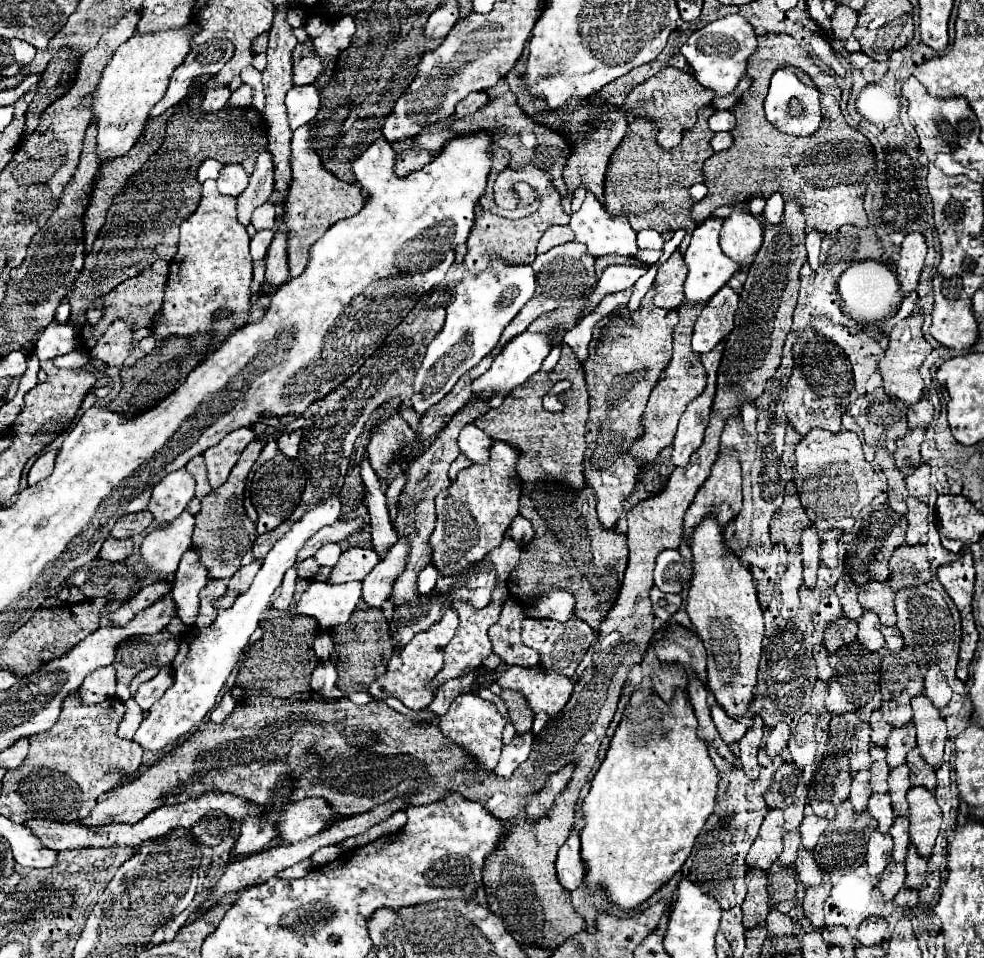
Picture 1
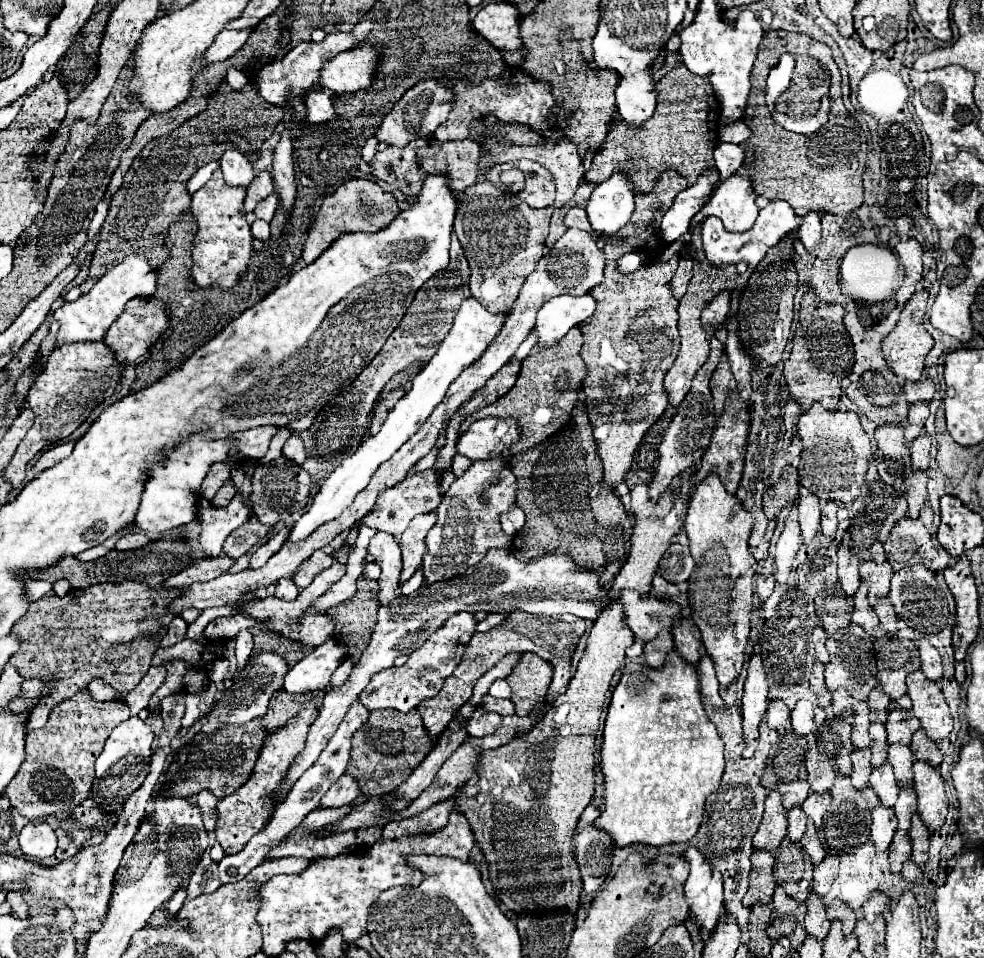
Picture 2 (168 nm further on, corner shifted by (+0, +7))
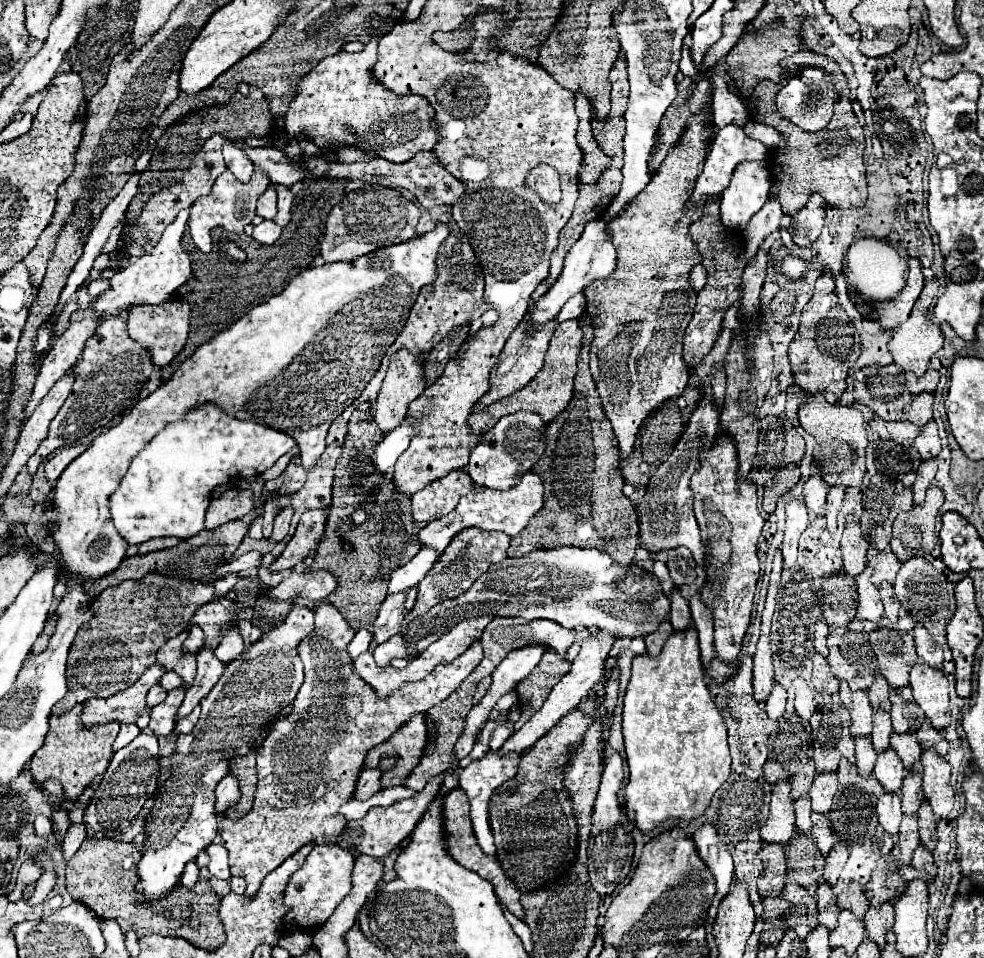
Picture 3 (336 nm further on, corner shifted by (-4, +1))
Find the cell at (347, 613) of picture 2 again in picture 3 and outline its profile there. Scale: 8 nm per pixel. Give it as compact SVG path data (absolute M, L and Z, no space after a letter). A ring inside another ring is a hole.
M393 486L391 494L377 494L375 498L365 500L363 506L367 508L367 520L361 526L349 526L347 518L327 518L325 538L317 548L311 570L325 568L333 572L337 588L327 596L327 600L337 606L355 632L361 628L373 632L379 606L387 596L387 576L419 552L421 546L415 542L415 534L423 524L411 522L411 514L407 514L411 502L407 496L401 500L393 498Z

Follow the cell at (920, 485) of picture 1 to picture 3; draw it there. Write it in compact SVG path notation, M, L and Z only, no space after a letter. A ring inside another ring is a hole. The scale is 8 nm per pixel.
M933 420L915 438L915 448L917 448L917 452L921 454L923 460L931 460L931 458L935 458L939 454L941 440L937 436L937 424Z

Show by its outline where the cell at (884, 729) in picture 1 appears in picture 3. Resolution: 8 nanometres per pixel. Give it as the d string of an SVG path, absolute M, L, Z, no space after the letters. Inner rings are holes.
M879 674L873 682L873 686L869 688L869 700L873 710L883 710L889 712L891 702L889 702L889 694L891 694L891 686L887 686L887 680Z

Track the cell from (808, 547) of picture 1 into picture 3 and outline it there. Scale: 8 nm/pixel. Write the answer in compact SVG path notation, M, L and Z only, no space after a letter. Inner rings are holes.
M819 472L811 474L809 480L803 486L803 502L805 502L807 510L813 516L821 516L823 514L825 496L827 496L827 484L823 482L823 478L819 478Z

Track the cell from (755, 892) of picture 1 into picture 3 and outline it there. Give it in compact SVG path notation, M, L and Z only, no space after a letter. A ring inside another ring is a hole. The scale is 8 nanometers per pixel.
M765 844L759 850L759 858L765 870L759 876L759 896L761 898L775 898L785 886L785 854L783 846Z

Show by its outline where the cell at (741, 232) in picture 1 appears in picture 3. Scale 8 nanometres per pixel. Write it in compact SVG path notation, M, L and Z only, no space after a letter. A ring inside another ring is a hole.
M741 162L735 168L729 186L721 194L721 210L719 210L721 222L727 228L743 230L747 226L747 222L751 220L751 216L755 212L759 212L763 208L763 204L769 200L769 186L771 186L771 174L769 174L765 162Z

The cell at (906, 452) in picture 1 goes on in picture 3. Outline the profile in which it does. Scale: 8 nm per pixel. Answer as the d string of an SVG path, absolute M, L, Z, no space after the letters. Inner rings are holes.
M921 392L913 398L911 406L907 406L905 418L911 424L923 428L931 420L931 406L933 406L933 394L931 392Z

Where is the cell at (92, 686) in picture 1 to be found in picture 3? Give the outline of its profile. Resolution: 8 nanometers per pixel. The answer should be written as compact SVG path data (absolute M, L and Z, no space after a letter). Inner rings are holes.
M155 664L149 666L143 676L129 686L123 692L117 692L109 698L93 698L85 702L83 710L83 726L93 726L93 724L103 724L109 720L119 720L119 722L135 722L141 710L145 710L145 696L153 684L159 682L159 676L165 670Z

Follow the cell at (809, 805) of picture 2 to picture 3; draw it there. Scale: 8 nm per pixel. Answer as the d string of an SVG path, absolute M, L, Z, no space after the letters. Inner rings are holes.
M835 772L829 774L817 774L815 782L811 786L811 802L813 802L813 812L817 814L827 814L831 808L831 798L837 792L837 776Z

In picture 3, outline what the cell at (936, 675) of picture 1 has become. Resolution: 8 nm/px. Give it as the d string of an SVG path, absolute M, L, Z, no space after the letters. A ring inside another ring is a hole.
M917 626L913 630L913 634L915 634L915 646L917 646L917 654L919 654L921 662L933 666L935 670L941 670L943 668L943 652L937 646L937 642L921 626Z

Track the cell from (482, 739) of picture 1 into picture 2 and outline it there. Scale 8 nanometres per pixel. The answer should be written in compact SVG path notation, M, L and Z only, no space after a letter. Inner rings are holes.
M477 708L475 714L471 716L471 720L465 724L469 736L475 736L475 738L489 736L489 734L493 734L499 726L501 726L501 716L495 714L495 712L485 714L481 708Z

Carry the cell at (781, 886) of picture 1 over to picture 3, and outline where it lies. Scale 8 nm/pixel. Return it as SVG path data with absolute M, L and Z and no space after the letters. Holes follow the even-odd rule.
M795 830L791 842L787 842L785 846L785 856L787 856L787 876L801 884L809 892L809 896L815 896L815 890L823 876L825 858L815 846L811 834Z

